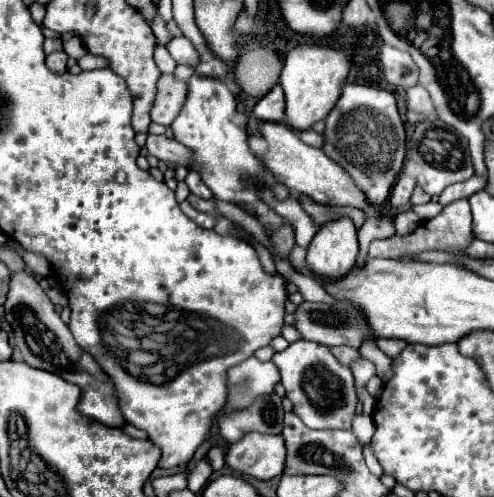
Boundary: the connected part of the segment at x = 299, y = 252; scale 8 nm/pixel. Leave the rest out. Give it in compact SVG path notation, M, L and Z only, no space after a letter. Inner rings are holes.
M297 245L291 250L290 263L297 272L303 273L302 270L305 270L306 254L307 250Z

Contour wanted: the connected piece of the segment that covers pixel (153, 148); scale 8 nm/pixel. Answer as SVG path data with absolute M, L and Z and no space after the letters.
M148 134L146 140L146 152L156 156L158 160L168 160L168 162L176 162L178 166L188 166L190 162L190 150L184 148L182 144L178 144L172 138L166 136L156 136L156 134Z

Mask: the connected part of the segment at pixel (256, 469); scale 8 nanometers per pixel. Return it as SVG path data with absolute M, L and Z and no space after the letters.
M250 432L242 440L230 444L226 452L226 464L232 470L258 480L270 480L280 476L282 466L286 466L286 446L282 436Z

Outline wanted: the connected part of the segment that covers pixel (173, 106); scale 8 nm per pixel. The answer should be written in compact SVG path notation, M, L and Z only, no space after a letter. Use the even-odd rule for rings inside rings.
M162 74L158 78L156 100L150 110L152 122L158 122L162 126L170 126L184 106L186 88L188 88L188 84L178 80L174 74Z

